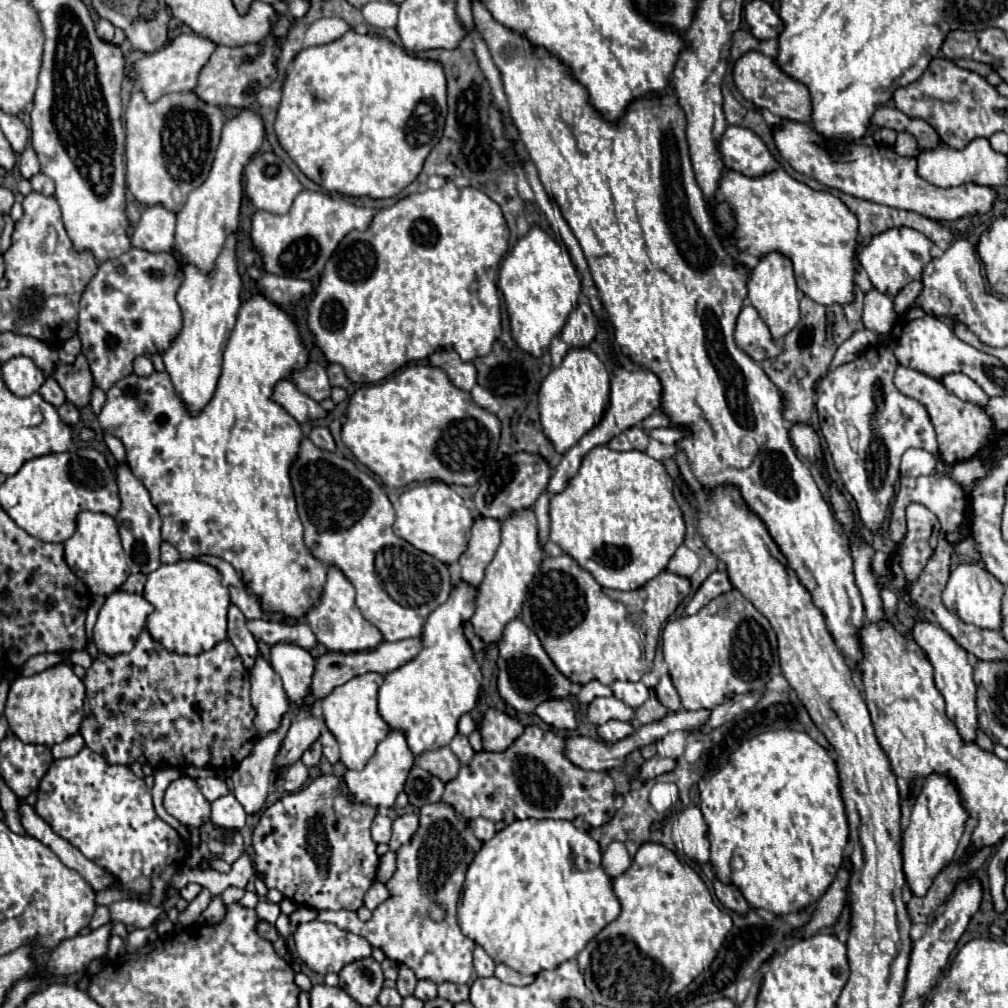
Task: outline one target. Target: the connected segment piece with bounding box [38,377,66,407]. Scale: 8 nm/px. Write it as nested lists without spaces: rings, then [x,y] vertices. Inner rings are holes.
[[[48,377],[48,379],[44,381],[44,385],[40,387],[38,393],[40,393],[48,403],[52,403],[54,407],[60,407],[60,405],[66,401],[66,395],[64,395],[62,387],[60,387],[52,377]]]

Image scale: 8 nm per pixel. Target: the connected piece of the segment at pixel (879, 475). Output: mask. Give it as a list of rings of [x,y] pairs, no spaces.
[[[880,343],[866,349],[856,361],[844,363],[828,371],[816,389],[816,409],[818,409],[820,429],[828,443],[834,467],[840,473],[846,491],[850,491],[858,503],[860,521],[870,529],[876,529],[880,521],[886,517],[888,505],[894,495],[894,483],[900,477],[900,459],[904,451],[910,447],[922,447],[934,455],[938,453],[936,433],[930,423],[930,417],[926,415],[926,409],[922,407],[922,403],[910,399],[908,395],[902,395],[894,387],[896,367],[898,359],[894,359],[894,349],[886,343]]]

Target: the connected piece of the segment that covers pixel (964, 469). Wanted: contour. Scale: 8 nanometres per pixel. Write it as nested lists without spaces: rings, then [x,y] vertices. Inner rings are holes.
[[[974,457],[970,461],[962,461],[962,463],[956,463],[952,467],[952,479],[956,483],[960,483],[966,491],[972,489],[974,481],[984,477],[986,475],[986,459],[980,459],[980,457]]]

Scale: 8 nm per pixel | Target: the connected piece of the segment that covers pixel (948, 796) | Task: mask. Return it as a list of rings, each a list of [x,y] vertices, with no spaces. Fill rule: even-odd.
[[[930,775],[916,795],[916,803],[908,821],[908,827],[904,829],[904,875],[908,881],[910,891],[916,897],[924,897],[928,889],[932,887],[936,875],[954,861],[954,855],[958,851],[960,837],[964,833],[964,823],[968,819],[968,813],[964,811],[956,787],[950,783],[950,779],[942,775]]]

